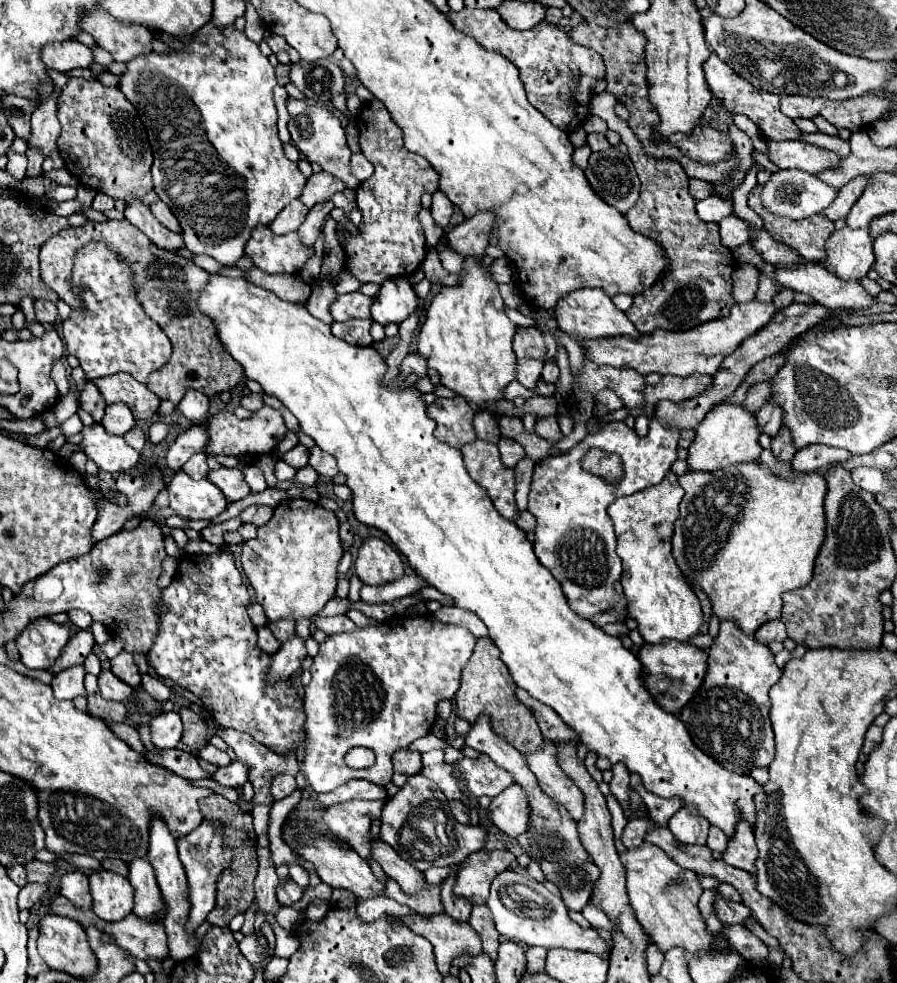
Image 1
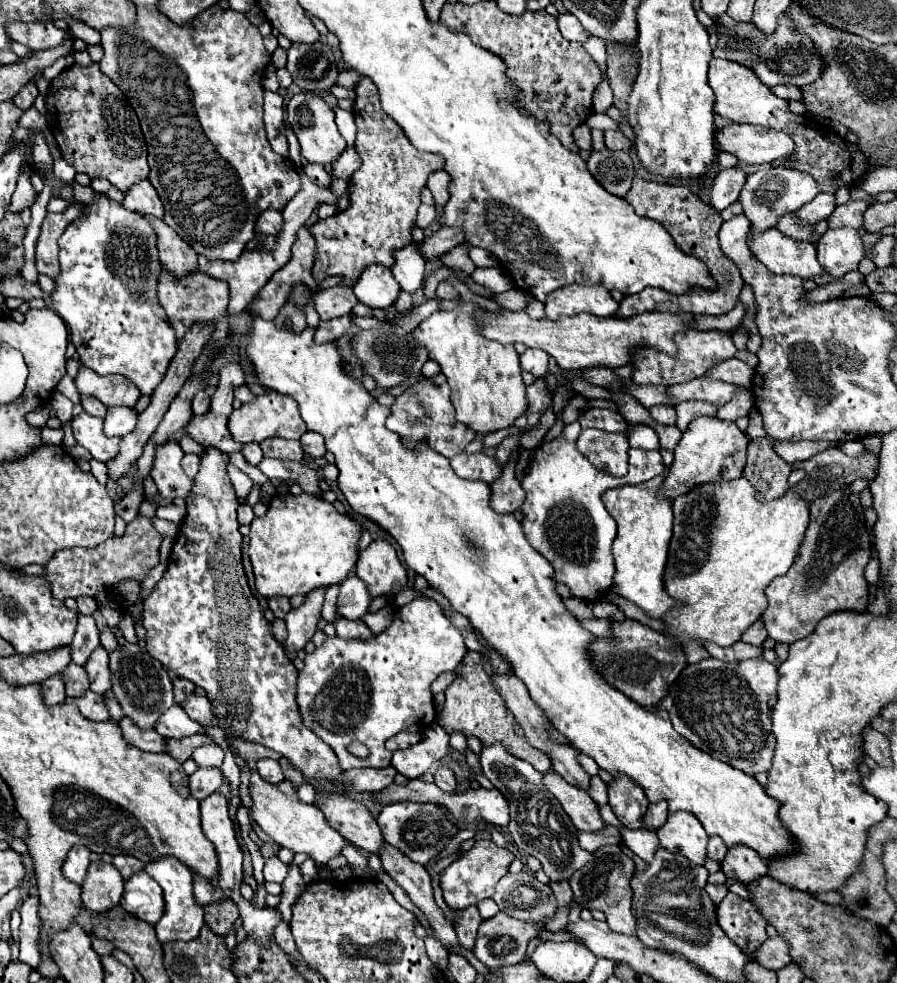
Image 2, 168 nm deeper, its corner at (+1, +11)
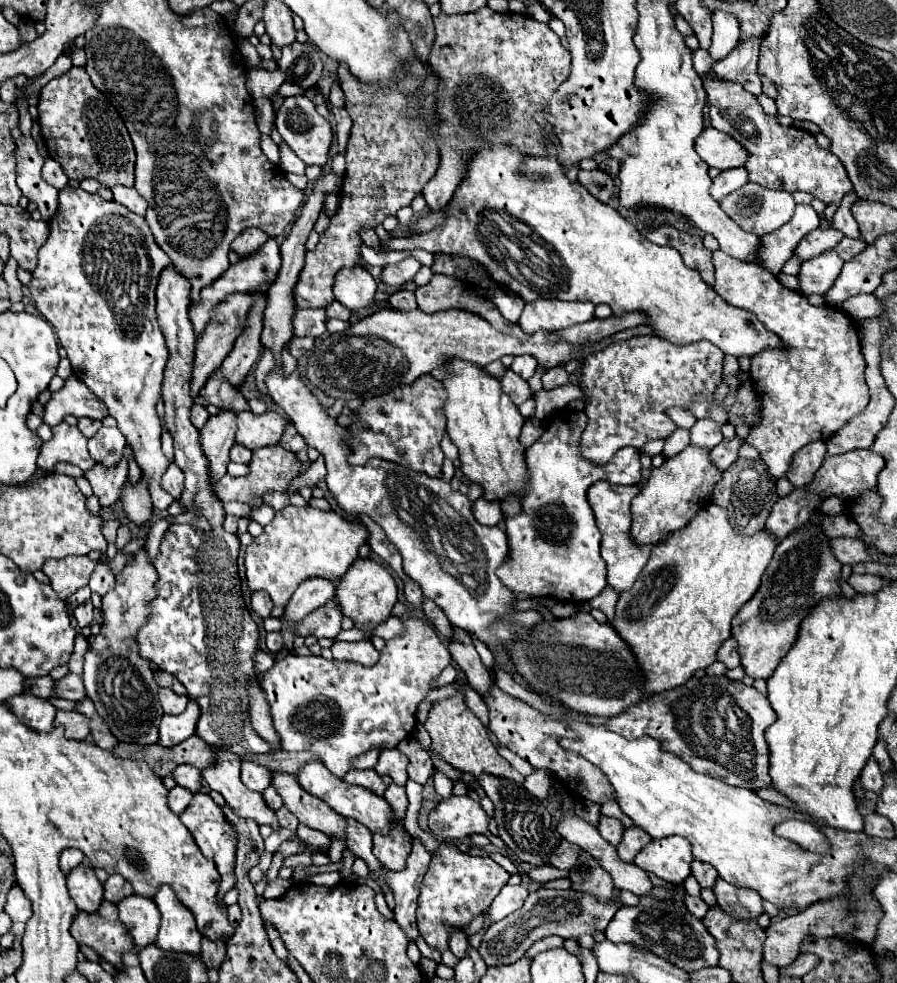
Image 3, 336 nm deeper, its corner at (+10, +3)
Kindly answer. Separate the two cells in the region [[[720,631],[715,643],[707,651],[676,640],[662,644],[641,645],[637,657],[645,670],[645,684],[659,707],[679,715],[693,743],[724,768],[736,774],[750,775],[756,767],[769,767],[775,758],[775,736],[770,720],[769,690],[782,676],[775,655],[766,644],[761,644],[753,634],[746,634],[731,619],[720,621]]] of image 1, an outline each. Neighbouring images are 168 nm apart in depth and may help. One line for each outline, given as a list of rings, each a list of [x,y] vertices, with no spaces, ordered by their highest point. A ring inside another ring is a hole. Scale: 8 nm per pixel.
[[[731,619],[720,621],[720,631],[715,643],[707,650],[708,672],[704,683],[692,700],[679,712],[693,743],[711,756],[724,768],[736,774],[750,775],[756,767],[769,767],[775,758],[775,736],[770,720],[769,690],[782,676],[782,669],[775,662],[775,655],[766,644],[761,644],[753,634],[746,634],[738,623]]]
[[[665,640],[662,644],[641,645],[637,657],[645,670],[645,684],[659,707],[679,715],[681,708],[698,692],[708,672],[708,653],[705,649],[676,640]]]

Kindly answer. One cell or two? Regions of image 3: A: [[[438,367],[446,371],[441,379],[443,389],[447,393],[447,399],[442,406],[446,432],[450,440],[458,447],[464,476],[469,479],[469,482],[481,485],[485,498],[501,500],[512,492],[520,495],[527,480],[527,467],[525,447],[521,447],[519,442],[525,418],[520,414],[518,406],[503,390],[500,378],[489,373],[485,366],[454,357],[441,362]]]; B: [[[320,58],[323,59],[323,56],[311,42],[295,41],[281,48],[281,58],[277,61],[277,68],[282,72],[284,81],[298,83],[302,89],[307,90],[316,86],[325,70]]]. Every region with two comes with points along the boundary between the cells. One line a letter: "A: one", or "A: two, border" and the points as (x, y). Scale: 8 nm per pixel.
A: one
B: one

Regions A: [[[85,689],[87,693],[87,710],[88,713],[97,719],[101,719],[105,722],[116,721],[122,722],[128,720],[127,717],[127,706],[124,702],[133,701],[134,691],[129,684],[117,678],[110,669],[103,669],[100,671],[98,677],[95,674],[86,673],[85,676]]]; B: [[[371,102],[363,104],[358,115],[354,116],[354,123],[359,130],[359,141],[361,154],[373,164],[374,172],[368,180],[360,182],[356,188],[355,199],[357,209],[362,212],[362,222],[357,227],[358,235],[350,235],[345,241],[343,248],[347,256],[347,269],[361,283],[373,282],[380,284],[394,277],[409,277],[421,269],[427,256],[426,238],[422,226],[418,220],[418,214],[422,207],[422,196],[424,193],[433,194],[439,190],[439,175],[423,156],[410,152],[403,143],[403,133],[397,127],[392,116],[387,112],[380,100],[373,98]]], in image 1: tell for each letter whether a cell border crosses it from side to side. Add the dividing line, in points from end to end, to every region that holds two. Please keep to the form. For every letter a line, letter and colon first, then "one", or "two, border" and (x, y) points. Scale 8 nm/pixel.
A: two, border (97, 677), (97, 686), (100, 694), (104, 698), (119, 700), (123, 703)
B: one

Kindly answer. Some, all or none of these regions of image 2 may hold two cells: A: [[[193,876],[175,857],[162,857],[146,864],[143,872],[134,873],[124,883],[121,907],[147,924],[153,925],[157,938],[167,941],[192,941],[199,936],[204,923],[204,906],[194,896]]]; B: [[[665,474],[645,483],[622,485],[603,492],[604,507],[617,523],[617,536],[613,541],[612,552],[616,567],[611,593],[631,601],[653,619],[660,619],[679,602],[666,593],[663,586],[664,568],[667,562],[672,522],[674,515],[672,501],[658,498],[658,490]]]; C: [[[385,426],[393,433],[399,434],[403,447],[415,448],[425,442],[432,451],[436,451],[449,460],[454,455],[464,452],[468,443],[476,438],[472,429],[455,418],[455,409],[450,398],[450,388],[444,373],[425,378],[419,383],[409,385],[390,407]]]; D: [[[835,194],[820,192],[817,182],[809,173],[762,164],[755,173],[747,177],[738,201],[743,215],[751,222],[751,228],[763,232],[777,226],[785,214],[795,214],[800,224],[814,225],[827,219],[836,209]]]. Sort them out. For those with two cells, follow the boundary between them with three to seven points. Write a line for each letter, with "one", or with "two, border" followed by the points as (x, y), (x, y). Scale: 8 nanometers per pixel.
A: two, border (143, 870), (160, 886), (163, 895), (163, 913), (153, 925)
B: one
C: one
D: two, border (819, 191), (806, 203), (793, 213)

